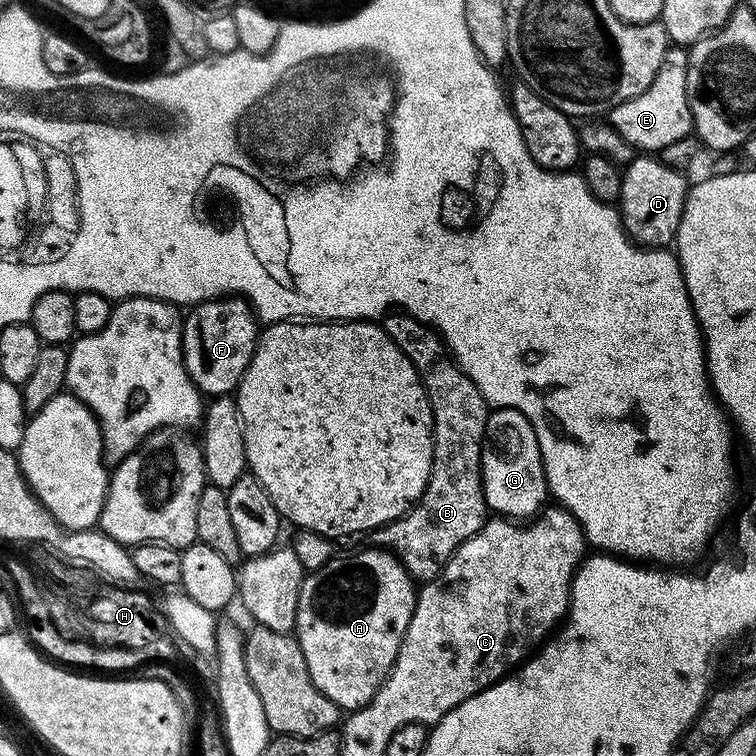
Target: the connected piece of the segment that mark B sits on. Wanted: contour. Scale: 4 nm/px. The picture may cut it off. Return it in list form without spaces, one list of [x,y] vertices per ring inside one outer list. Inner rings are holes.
[[[392,310],[383,317],[382,327],[385,334],[392,339],[410,358],[415,366],[420,380],[424,383],[424,392],[428,395],[428,405],[432,407],[432,473],[424,487],[424,493],[417,498],[416,503],[397,520],[391,520],[370,533],[370,540],[375,547],[385,549],[398,557],[400,564],[410,573],[413,581],[427,582],[441,572],[446,562],[489,519],[490,509],[484,501],[482,490],[482,474],[480,473],[480,459],[484,445],[484,431],[490,405],[484,401],[478,386],[470,382],[470,378],[452,359],[439,332],[428,327],[418,318],[403,310]]]

